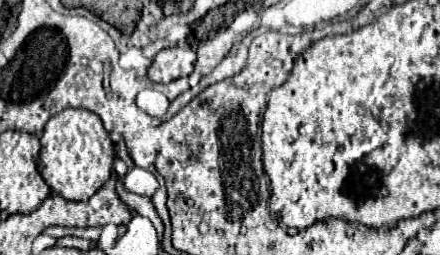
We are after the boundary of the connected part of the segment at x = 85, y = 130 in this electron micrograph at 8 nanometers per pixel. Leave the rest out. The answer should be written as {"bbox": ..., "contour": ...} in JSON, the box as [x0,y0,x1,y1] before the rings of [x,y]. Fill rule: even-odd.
{"bbox":[39,109,115,201],"contour":[[[63,109],[53,115],[43,129],[41,145],[39,173],[55,193],[69,201],[87,201],[111,177],[115,145],[109,139],[101,117],[87,109]]]}

